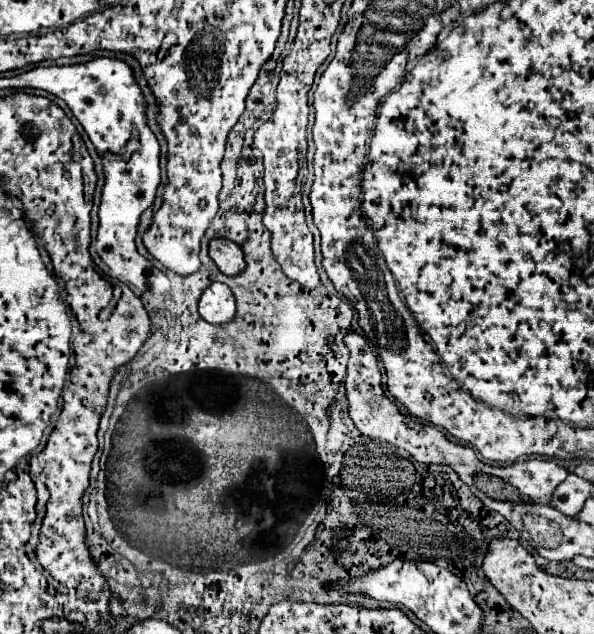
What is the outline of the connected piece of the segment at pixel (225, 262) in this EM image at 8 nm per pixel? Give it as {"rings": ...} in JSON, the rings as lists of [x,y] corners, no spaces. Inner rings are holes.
{"rings":[[[211,239],[209,241],[209,257],[215,261],[219,271],[225,275],[239,275],[245,269],[243,251],[233,241]]]}

